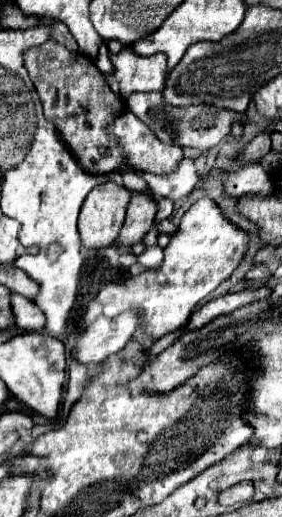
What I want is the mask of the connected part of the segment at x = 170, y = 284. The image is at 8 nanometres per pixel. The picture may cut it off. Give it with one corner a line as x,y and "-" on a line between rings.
201,197
183,215
179,231
171,237
171,243
165,249
165,261
161,269
145,271
137,279
129,279
127,283
105,285
99,291
103,315
115,317
117,313
129,307
139,307
141,327
153,339
159,339
165,333
185,327
193,307
203,297
207,297
219,283
229,279
237,265
243,261
249,247
249,239
249,231
243,231
233,225
213,199

